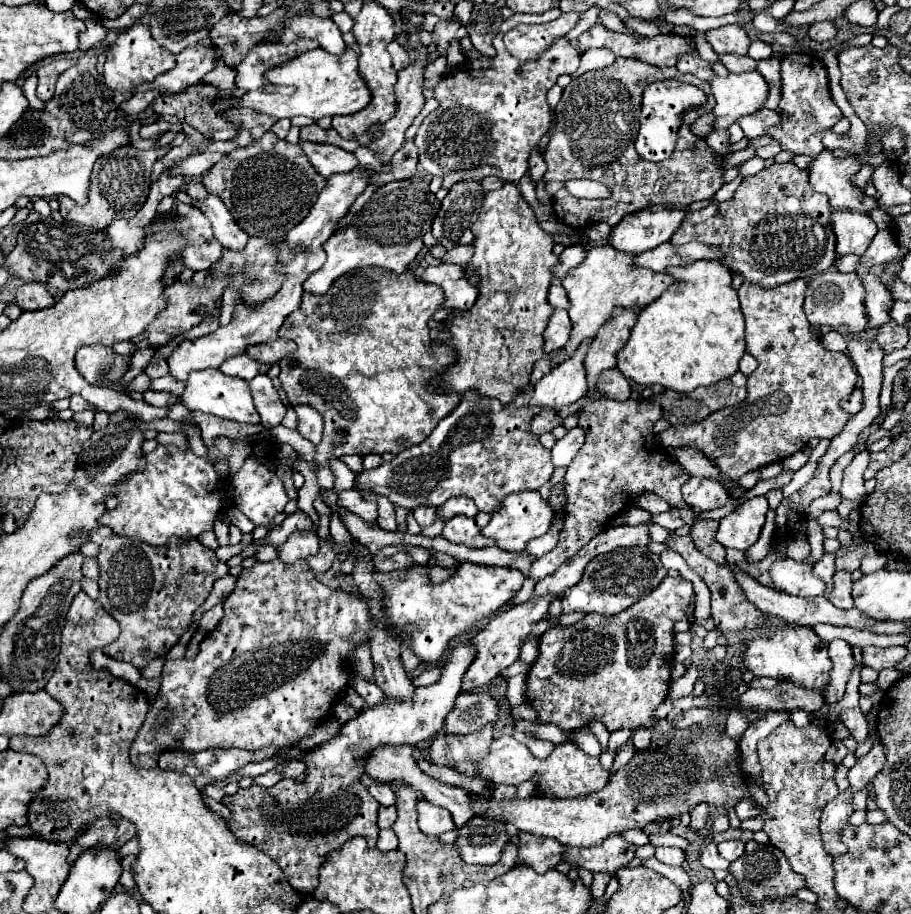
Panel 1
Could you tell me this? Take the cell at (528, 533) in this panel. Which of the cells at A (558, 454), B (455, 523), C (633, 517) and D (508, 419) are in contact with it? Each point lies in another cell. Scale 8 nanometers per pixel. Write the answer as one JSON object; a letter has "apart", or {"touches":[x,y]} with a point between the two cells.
{"A":"apart","B":{"touches":[488,536]},"C":"apart","D":{"touches":[510,494]}}

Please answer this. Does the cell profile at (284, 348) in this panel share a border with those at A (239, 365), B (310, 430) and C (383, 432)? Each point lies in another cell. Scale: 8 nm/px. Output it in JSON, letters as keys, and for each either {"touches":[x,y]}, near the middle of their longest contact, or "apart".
{"A":{"touches":[255,359]},"B":"apart","C":{"touches":[290,341]}}

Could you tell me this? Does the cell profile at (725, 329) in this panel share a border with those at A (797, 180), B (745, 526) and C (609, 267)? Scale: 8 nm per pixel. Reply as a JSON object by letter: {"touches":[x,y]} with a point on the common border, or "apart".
{"A":{"touches":[725,265]},"B":"apart","C":{"touches":[664,290]}}

